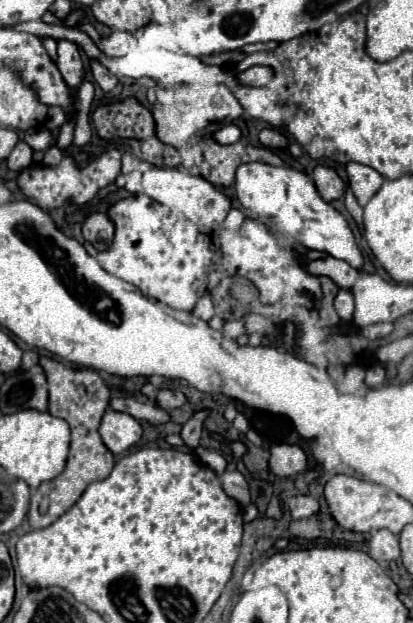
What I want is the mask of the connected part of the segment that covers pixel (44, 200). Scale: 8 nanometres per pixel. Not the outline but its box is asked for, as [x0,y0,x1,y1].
[18,149,120,211]

